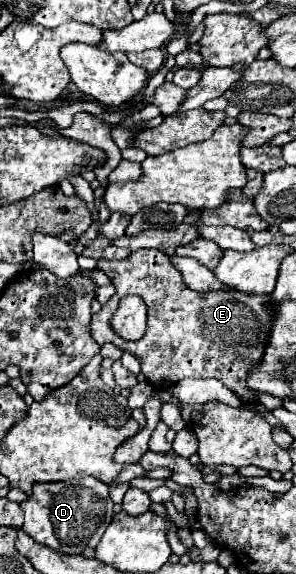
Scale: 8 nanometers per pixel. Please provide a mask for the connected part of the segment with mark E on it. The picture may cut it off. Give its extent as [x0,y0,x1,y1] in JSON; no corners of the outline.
[91,249,273,401]

